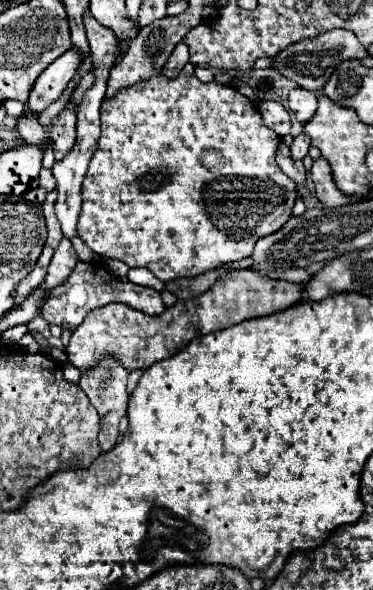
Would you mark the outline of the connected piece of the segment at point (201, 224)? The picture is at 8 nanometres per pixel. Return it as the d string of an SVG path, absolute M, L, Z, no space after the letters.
M181 71L173 79L165 75L155 75L147 81L131 85L129 89L119 91L113 99L105 99L101 105L101 137L81 189L83 209L79 215L79 237L97 255L119 259L129 267L145 267L161 281L171 281L177 277L195 277L221 263L245 259L251 255L253 245L259 237L275 233L277 229L283 227L297 199L297 185L275 163L277 149L279 149L279 137L273 129L263 125L263 117L257 105L231 85L221 85L215 81L201 83L195 75L187 75L185 71Z

